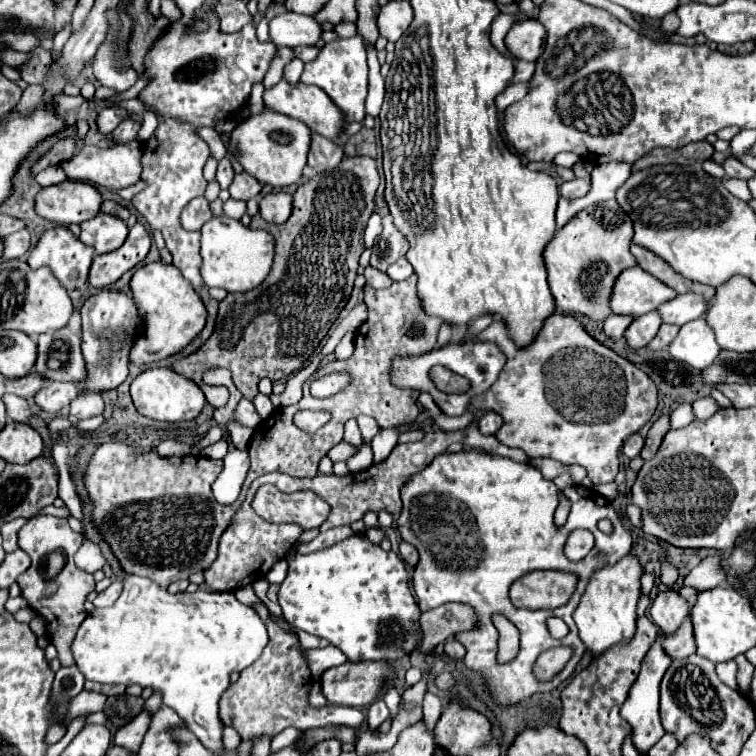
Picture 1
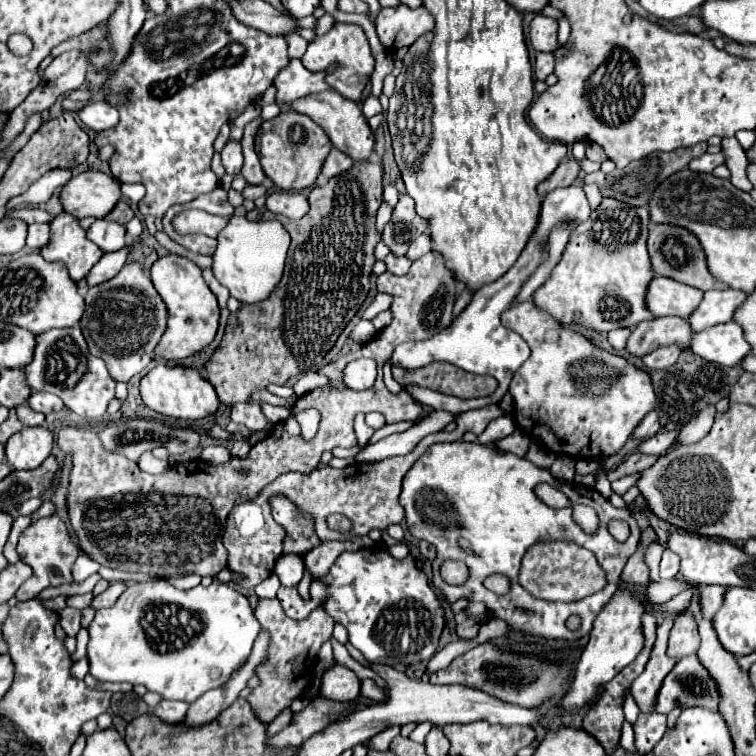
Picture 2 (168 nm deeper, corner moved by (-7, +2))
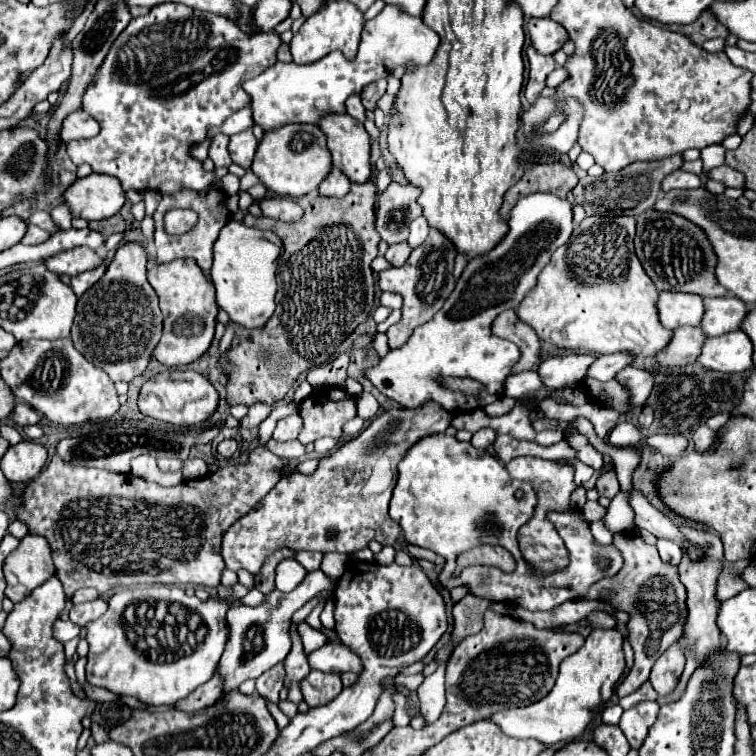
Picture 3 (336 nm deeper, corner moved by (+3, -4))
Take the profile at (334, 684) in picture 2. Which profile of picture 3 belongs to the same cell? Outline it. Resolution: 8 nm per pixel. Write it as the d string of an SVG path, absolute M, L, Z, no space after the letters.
M310 671L308 677L302 679L300 691L304 695L304 701L310 707L320 707L332 701L342 691L340 675L336 673L322 673L322 671Z

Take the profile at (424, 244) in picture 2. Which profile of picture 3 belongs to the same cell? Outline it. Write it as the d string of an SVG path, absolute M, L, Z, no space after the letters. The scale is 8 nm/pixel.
M420 215L418 219L414 219L414 221L410 223L410 237L408 237L408 243L410 243L410 247L414 249L414 247L422 245L426 237L428 237L428 221Z

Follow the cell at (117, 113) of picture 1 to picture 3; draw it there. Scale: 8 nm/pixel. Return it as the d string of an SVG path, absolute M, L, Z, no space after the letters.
M82 109L70 113L64 121L62 121L62 129L60 129L60 141L68 143L72 139L82 139L82 137L94 137L100 131L100 125L96 119L92 119L88 113L84 113Z

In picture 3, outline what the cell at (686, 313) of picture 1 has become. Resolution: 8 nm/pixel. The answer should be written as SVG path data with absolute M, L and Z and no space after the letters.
M734 295L726 297L706 297L704 299L704 319L702 319L702 329L708 337L714 335L724 335L730 331L738 331L742 327L742 321L748 315L748 305Z

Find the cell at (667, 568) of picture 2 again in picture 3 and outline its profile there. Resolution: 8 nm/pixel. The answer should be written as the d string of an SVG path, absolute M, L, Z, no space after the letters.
M656 539L656 547L660 551L660 557L664 557L666 561L670 561L674 565L680 563L680 557L682 555L680 555L680 547L676 543L672 543L668 539Z

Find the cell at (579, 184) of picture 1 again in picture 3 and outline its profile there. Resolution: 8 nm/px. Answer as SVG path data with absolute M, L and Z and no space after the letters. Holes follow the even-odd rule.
M532 193L532 195L520 197L520 201L510 211L508 233L488 253L468 261L468 265L464 267L462 275L456 281L454 291L450 293L444 307L436 313L436 317L432 321L416 327L412 337L408 337L408 341L402 347L390 349L378 361L378 365L364 371L364 377L368 381L372 381L372 385L380 393L394 399L396 403L400 403L406 409L416 409L428 399L434 399L450 413L464 413L464 411L472 411L472 409L494 403L504 393L504 381L510 375L514 363L518 361L520 351L516 349L514 343L492 335L492 331L490 331L492 319L498 313L502 313L506 309L516 309L522 303L522 299L536 287L538 275L548 265L550 255L560 245L564 245L570 239L570 235L572 235L572 205L570 205L570 201L560 199L552 193ZM444 377L476 379L478 383L484 385L484 391L478 395L464 395L460 391L452 391L440 383L440 379L444 379Z

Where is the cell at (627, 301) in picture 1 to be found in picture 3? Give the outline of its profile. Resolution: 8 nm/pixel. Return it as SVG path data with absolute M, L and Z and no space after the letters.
M662 291L658 299L660 323L668 329L682 325L700 325L704 317L704 299L692 293Z

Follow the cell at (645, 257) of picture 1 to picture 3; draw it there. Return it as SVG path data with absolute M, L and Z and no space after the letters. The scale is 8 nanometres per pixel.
M646 211L636 217L636 255L646 275L660 291L684 291L702 297L722 297L728 291L716 281L716 253L698 225L676 213Z

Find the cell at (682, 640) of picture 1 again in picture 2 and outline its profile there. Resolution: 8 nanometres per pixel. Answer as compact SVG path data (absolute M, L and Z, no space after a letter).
M704 585L702 587L702 591L700 591L700 611L702 611L704 619L714 617L714 613L722 605L724 591L726 591L726 587L720 587L720 585Z

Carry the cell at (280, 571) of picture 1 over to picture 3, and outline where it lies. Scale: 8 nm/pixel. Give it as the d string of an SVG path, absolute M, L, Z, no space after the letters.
M294 559L280 561L276 567L276 589L284 591L284 593L292 591L306 577L306 573L308 571Z

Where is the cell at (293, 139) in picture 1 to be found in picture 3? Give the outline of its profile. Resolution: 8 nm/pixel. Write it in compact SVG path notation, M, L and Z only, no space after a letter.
M284 125L272 133L264 133L256 149L252 171L270 191L284 197L302 197L318 189L320 181L332 171L332 157L322 129L318 125Z

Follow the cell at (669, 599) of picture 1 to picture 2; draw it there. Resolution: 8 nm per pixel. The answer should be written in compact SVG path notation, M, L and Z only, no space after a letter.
M690 611L678 613L678 619L674 621L674 627L670 631L670 643L668 643L668 655L682 659L686 655L692 655L698 651L700 637L696 629L696 619L690 615Z

